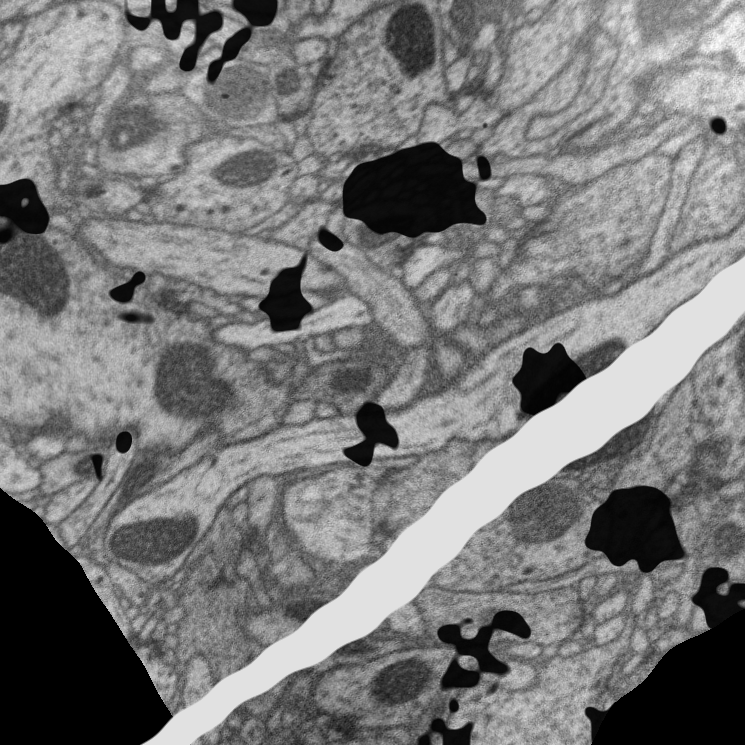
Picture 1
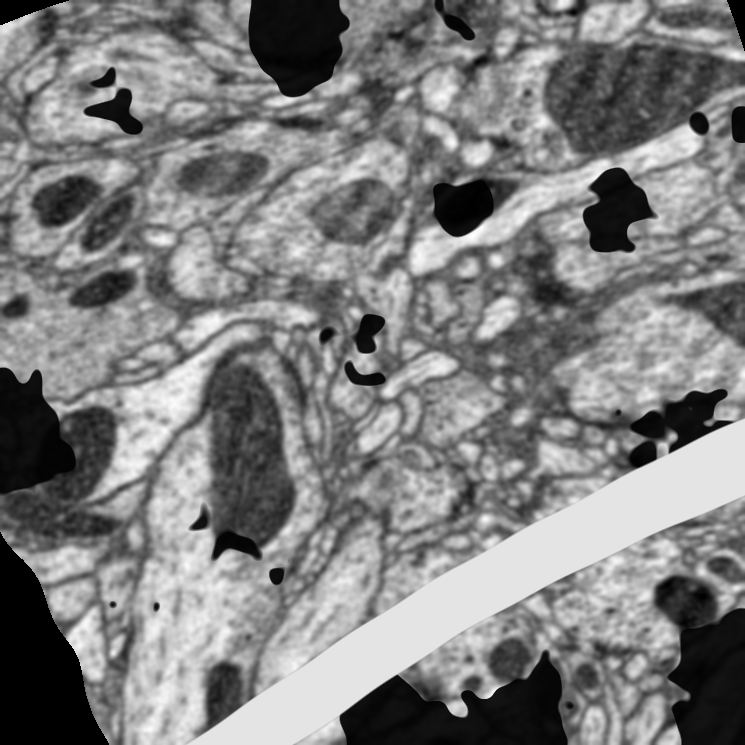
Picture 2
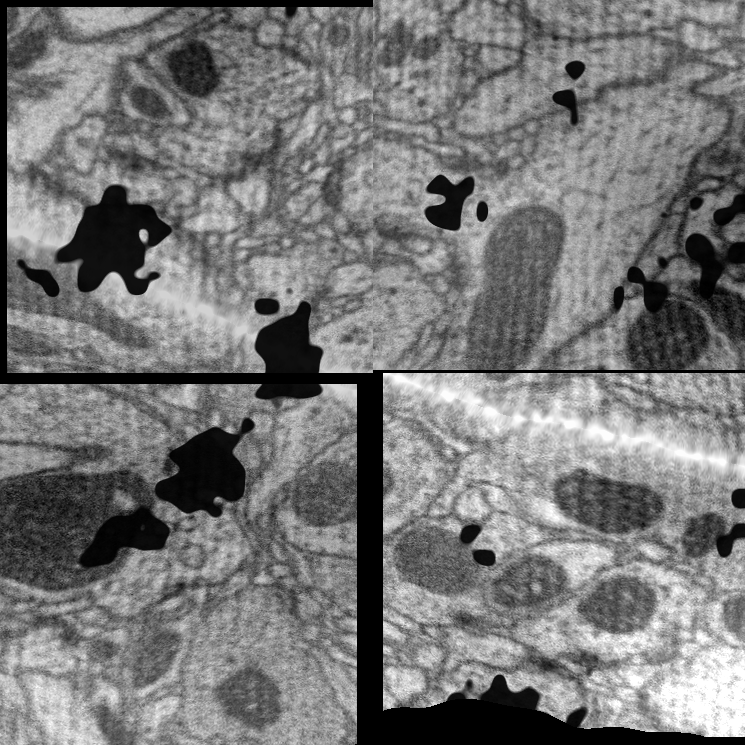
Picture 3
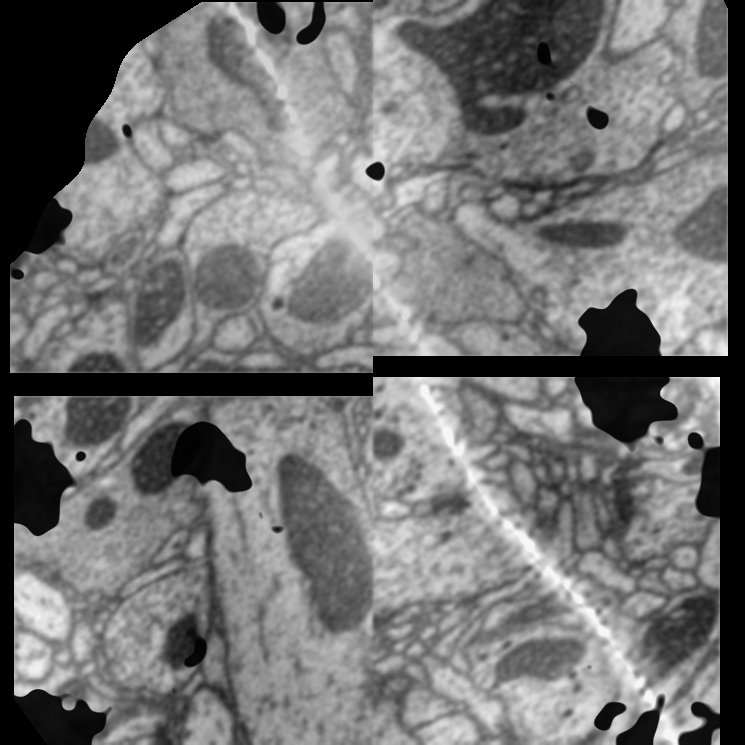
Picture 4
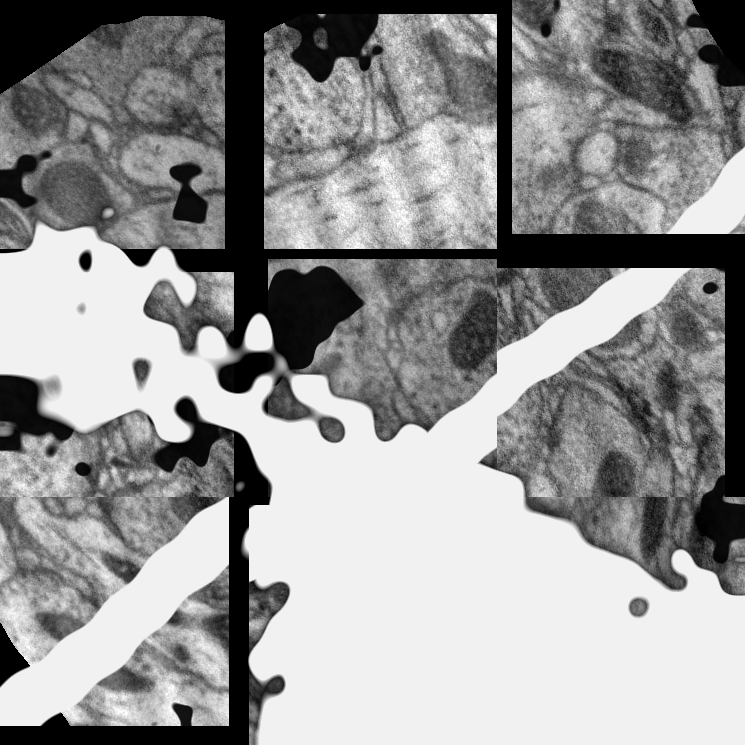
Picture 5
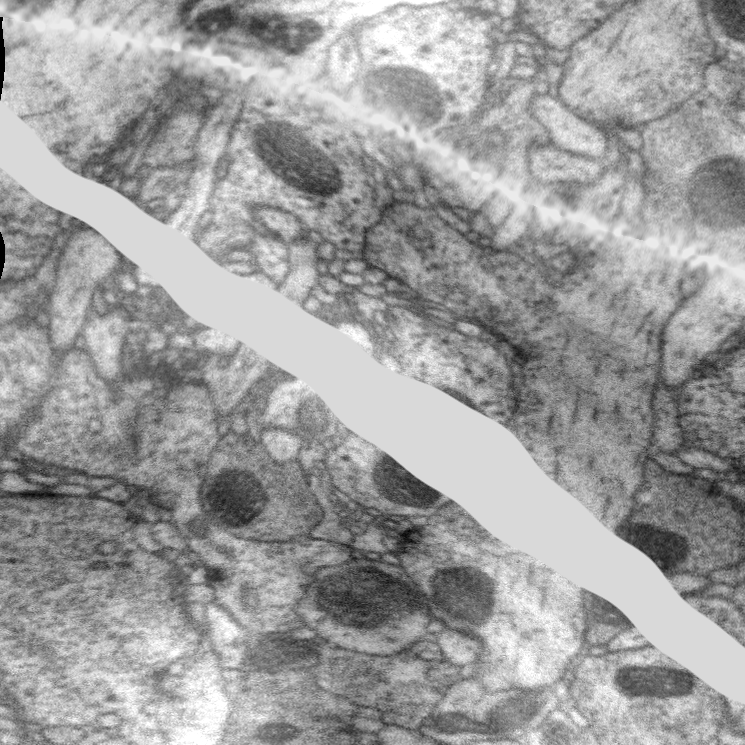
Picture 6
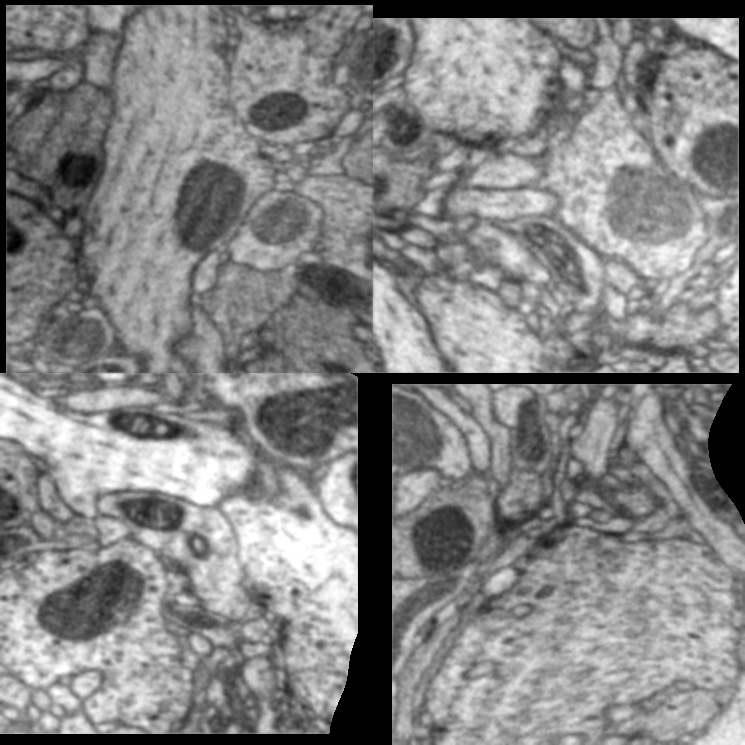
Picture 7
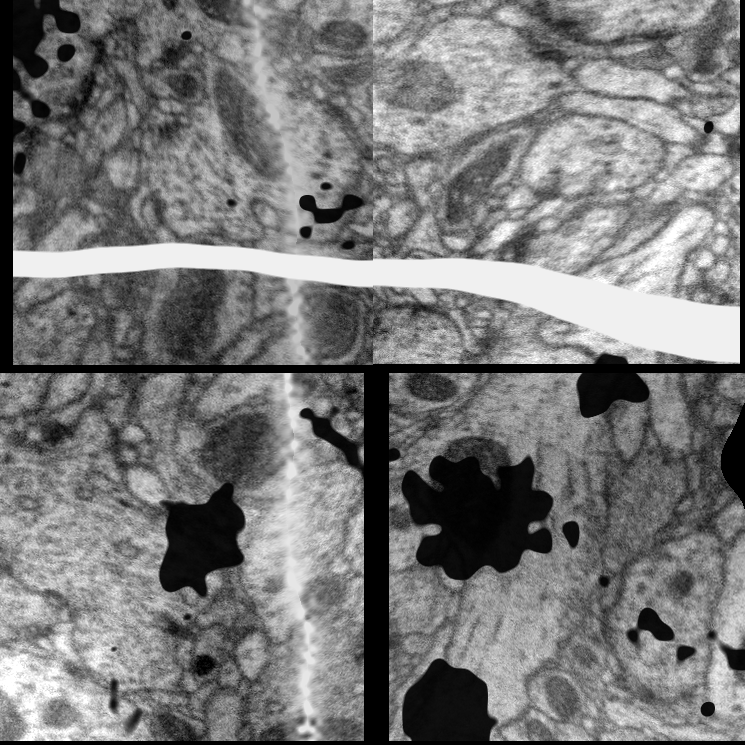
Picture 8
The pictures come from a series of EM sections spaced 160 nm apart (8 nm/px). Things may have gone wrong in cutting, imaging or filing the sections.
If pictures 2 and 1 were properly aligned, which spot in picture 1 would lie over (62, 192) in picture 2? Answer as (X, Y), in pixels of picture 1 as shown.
(402, 687)

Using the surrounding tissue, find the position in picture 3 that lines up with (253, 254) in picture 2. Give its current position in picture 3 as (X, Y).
(452, 457)

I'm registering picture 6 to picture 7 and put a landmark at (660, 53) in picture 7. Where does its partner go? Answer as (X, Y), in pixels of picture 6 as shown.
(478, 20)

